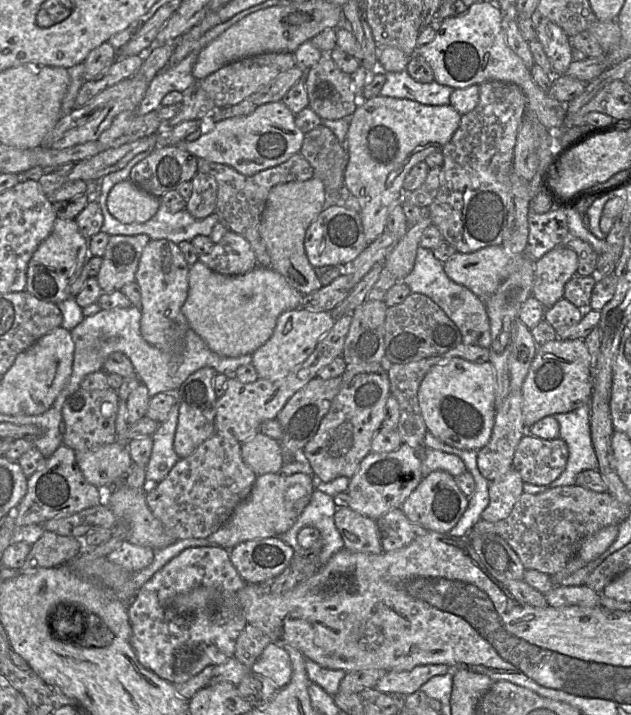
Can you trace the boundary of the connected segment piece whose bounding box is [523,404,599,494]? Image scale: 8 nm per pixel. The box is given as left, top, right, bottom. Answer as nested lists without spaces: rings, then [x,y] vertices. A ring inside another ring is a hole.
[[[590,404],[554,415],[560,426],[559,438],[566,442],[569,450],[567,465],[563,473],[549,485],[538,486],[524,482],[523,492],[539,494],[560,486],[572,486],[577,475],[584,470],[597,470],[599,467],[590,430]]]

